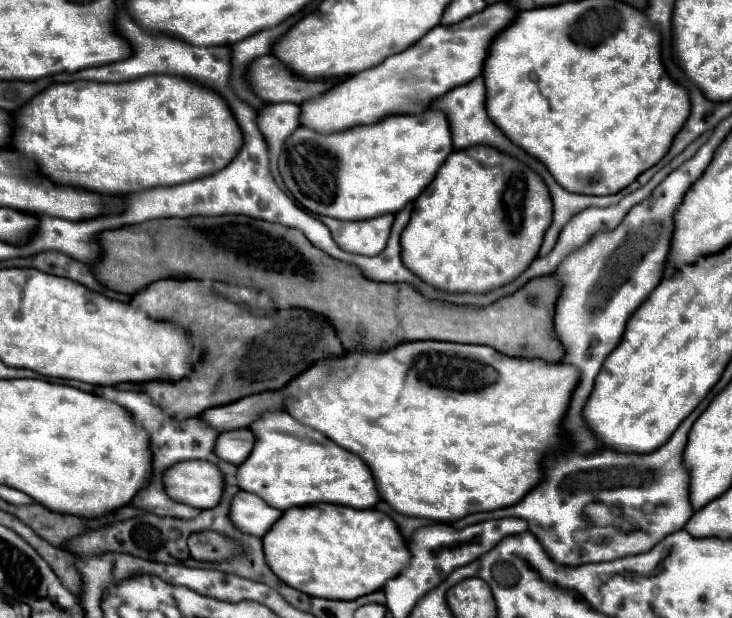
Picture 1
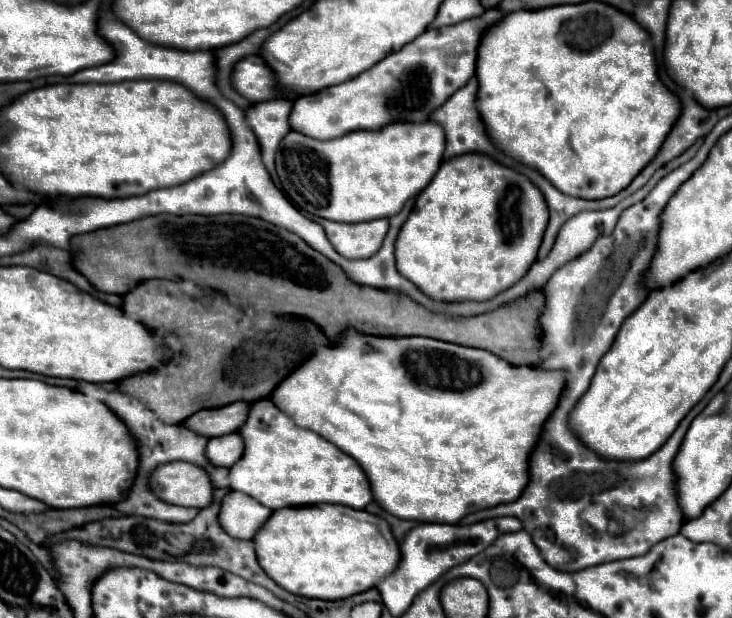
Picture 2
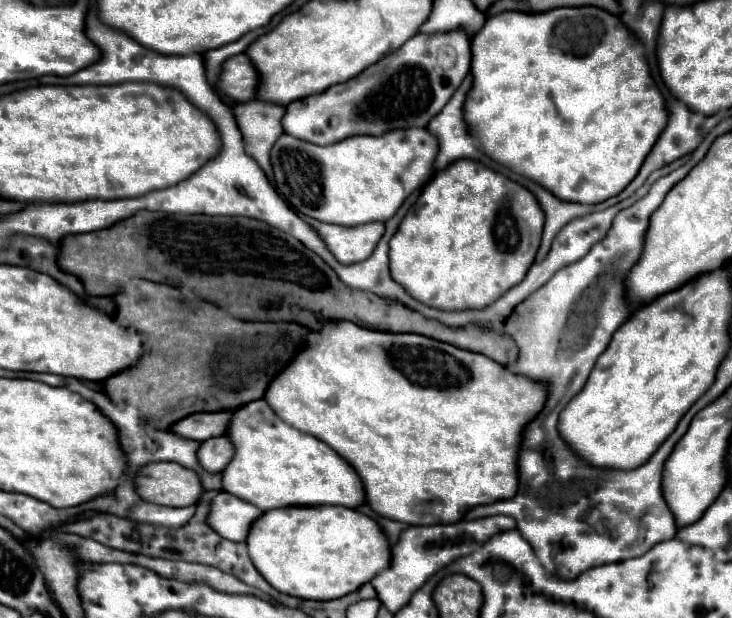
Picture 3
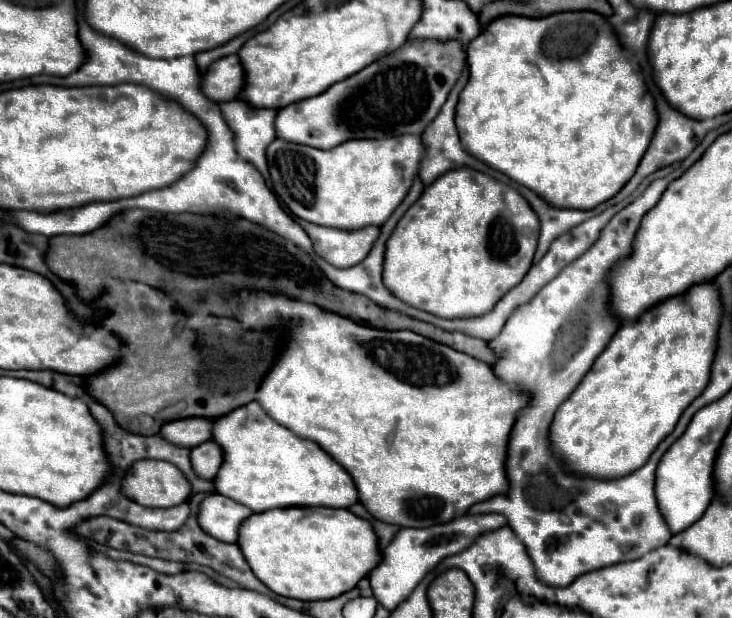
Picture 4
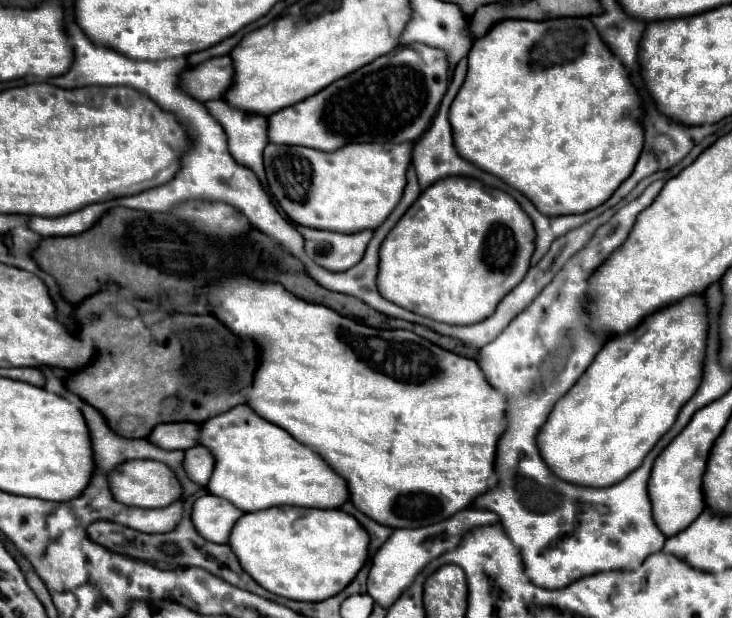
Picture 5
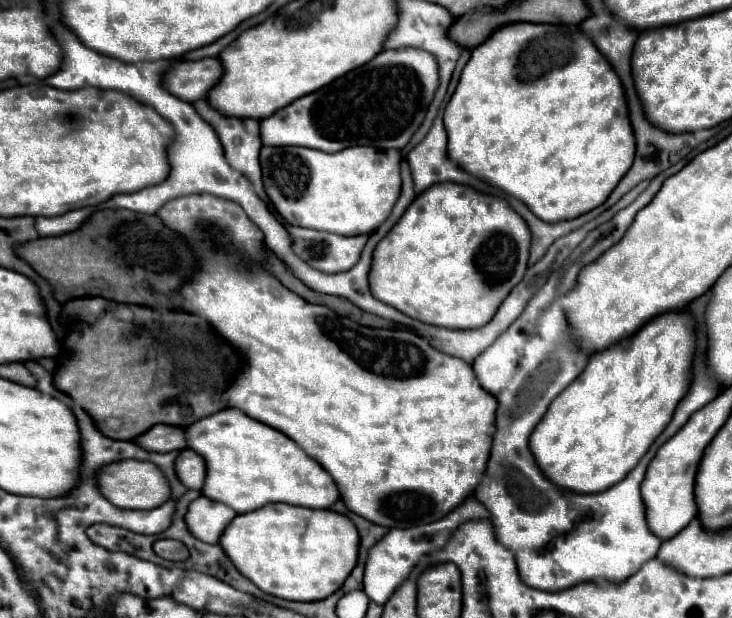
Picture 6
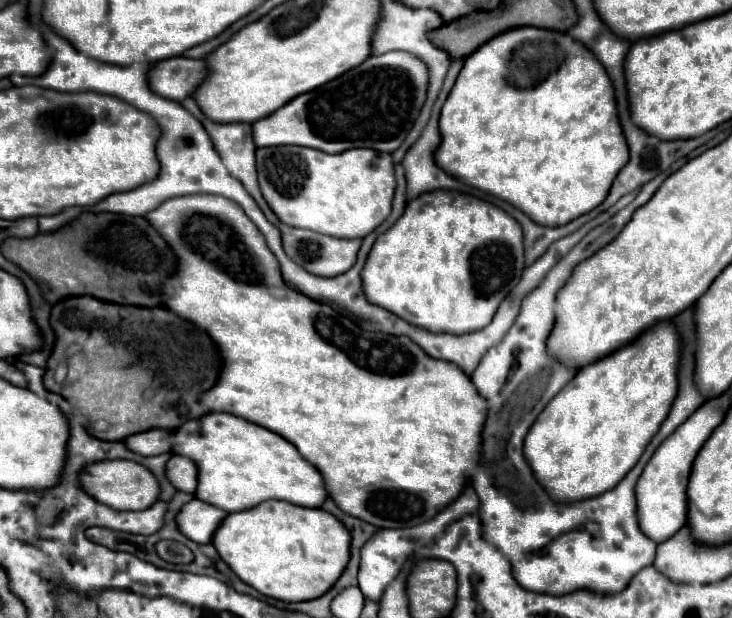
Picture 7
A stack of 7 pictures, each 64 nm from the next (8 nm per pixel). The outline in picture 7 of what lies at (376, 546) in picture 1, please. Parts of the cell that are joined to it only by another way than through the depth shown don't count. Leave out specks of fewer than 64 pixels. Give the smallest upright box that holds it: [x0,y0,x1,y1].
[212,500,350,600]

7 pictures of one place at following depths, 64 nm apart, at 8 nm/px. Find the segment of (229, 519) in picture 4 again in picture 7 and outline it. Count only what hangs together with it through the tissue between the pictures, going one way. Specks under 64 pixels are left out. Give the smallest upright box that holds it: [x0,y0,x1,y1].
[180,498,226,544]

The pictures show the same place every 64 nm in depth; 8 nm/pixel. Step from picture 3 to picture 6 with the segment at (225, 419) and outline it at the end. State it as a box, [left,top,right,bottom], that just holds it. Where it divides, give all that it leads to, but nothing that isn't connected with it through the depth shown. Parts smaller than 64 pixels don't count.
[136,424,186,452]

